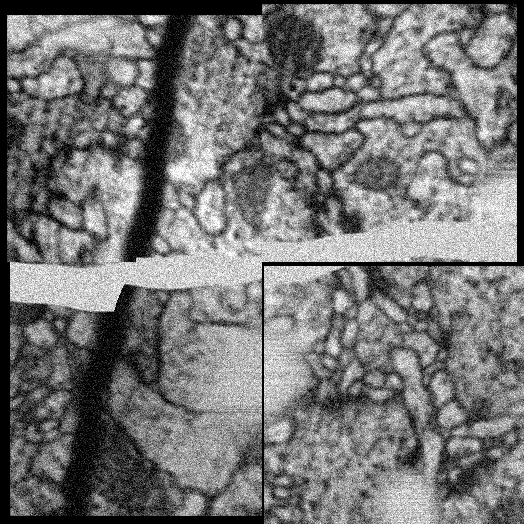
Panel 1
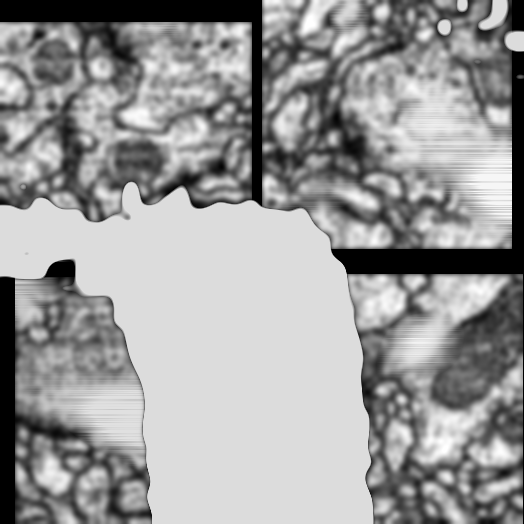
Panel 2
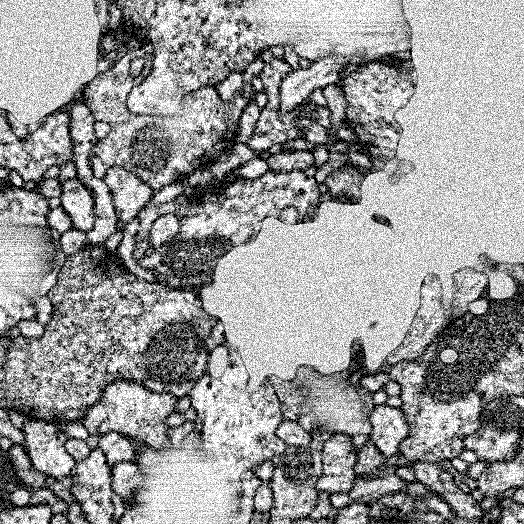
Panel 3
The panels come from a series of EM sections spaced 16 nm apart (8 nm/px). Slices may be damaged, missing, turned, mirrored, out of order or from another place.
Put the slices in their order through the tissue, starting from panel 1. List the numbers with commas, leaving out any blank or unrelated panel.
1, 3, 2

